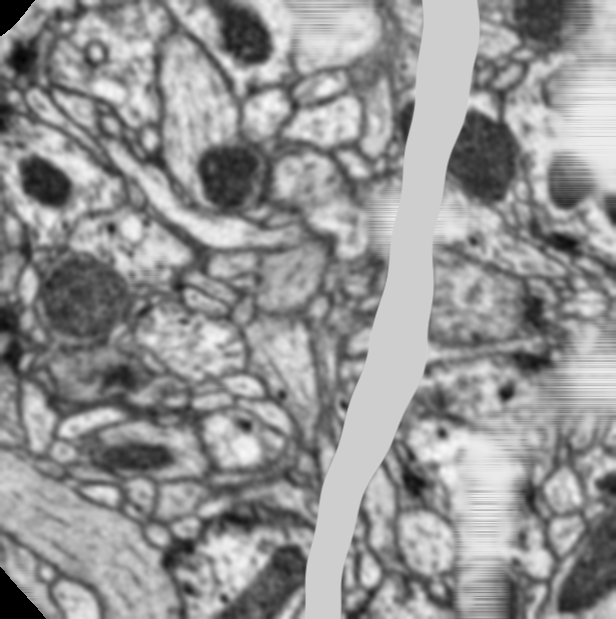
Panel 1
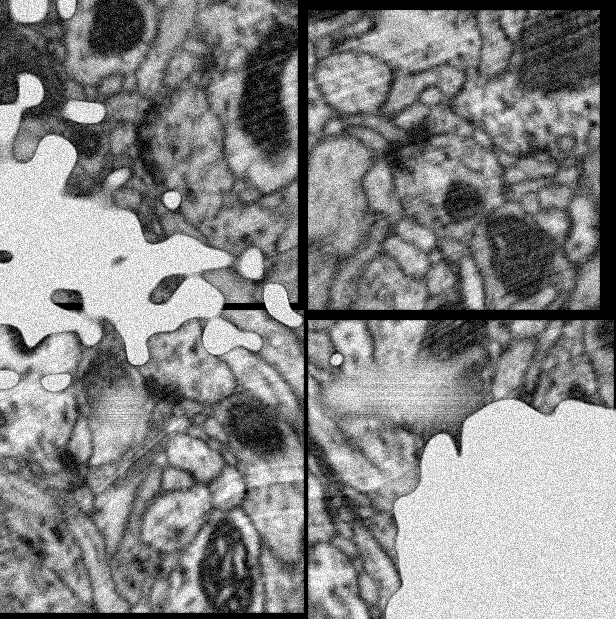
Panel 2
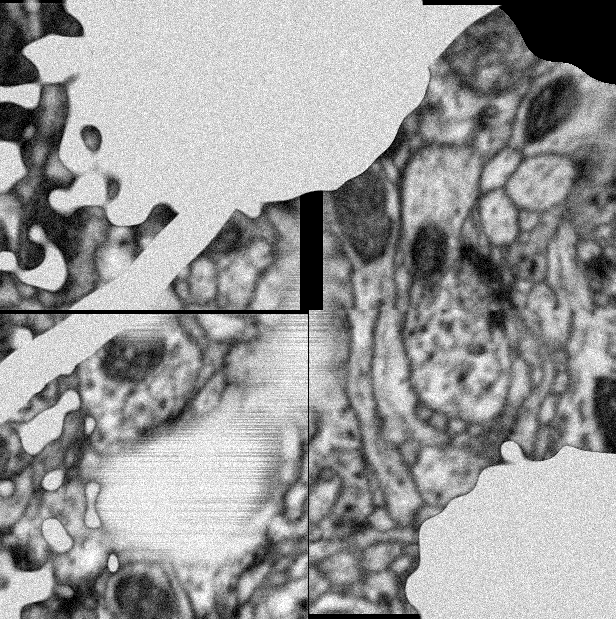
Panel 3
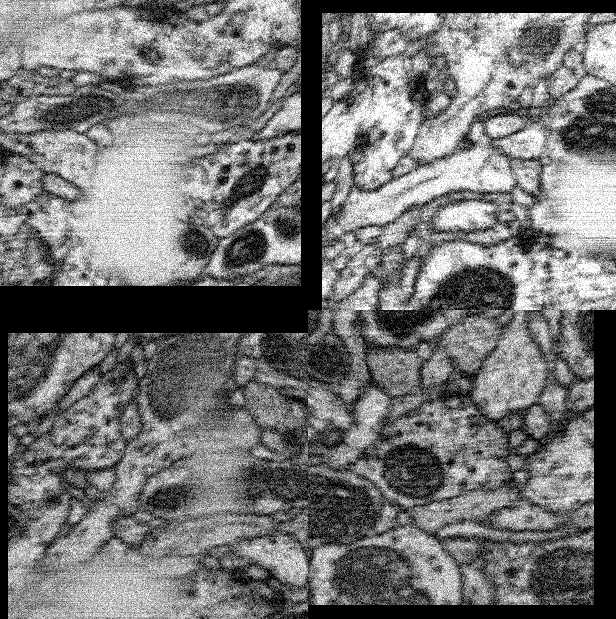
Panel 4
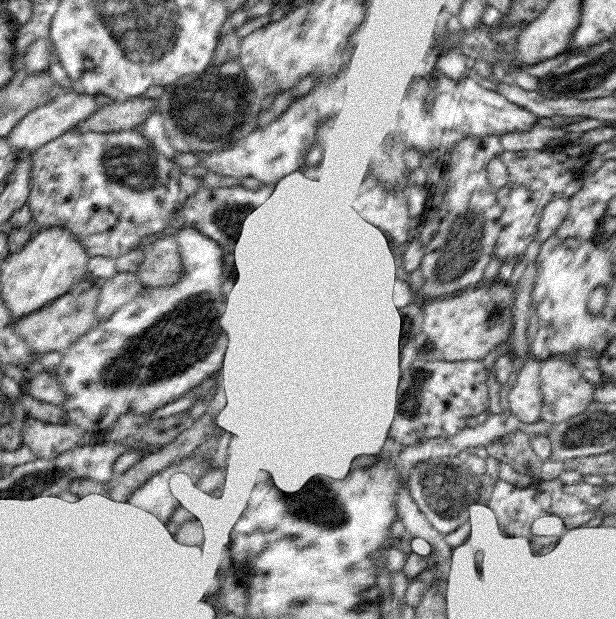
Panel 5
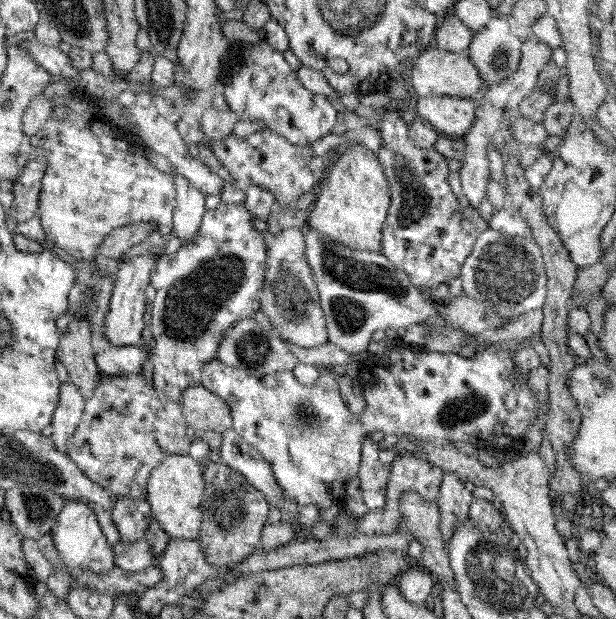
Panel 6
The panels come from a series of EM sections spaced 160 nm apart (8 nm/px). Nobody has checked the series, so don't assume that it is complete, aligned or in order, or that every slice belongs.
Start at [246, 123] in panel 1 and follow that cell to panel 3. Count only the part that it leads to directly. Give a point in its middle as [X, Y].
[498, 171]

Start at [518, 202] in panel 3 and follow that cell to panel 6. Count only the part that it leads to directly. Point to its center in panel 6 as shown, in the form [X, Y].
[437, 72]

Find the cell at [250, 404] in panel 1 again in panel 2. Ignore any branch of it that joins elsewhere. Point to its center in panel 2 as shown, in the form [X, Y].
[378, 179]

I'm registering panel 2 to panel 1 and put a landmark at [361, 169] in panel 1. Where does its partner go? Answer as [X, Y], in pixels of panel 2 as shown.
[188, 389]

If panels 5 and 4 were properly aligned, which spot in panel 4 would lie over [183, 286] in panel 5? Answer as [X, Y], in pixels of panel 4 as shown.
[395, 356]

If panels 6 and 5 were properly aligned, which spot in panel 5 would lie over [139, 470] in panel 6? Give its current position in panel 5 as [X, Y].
[65, 203]

